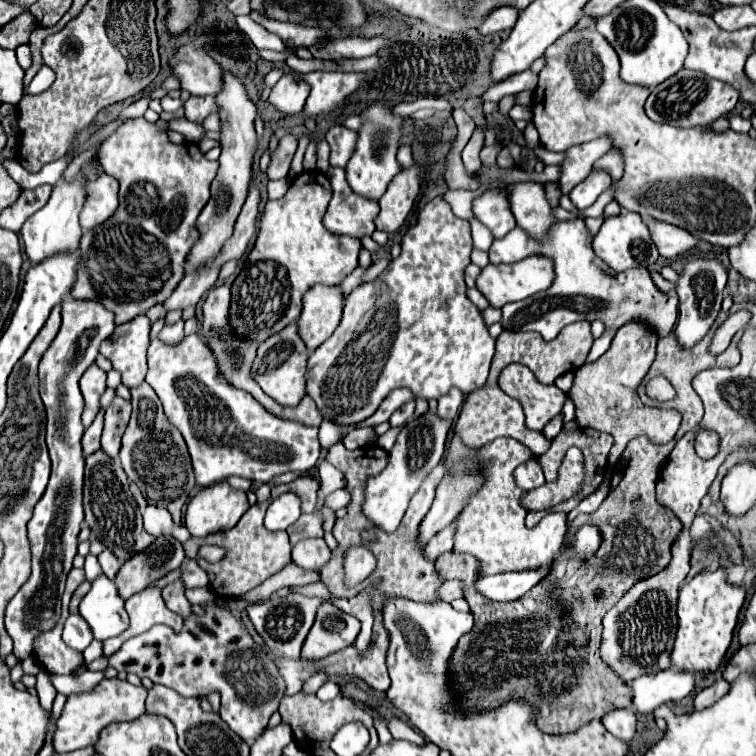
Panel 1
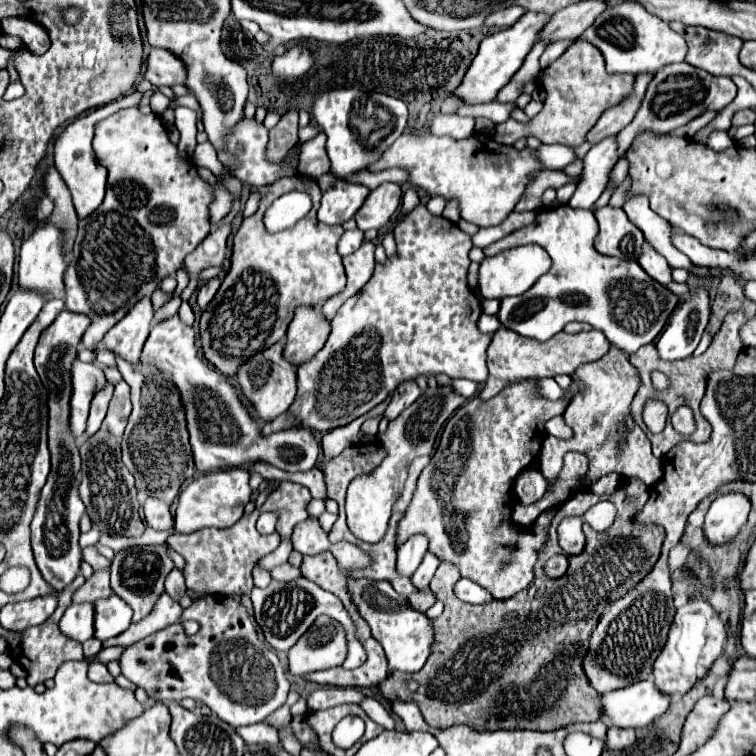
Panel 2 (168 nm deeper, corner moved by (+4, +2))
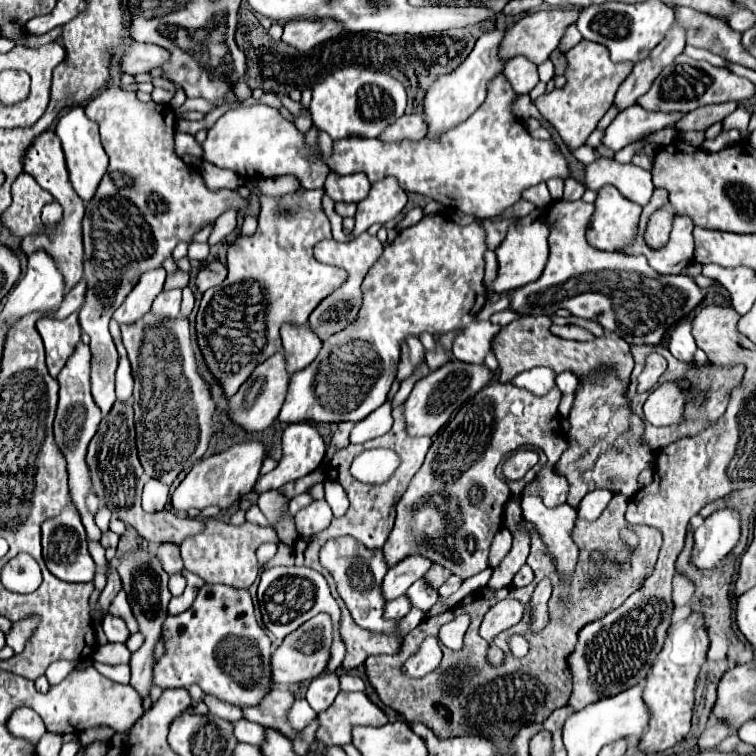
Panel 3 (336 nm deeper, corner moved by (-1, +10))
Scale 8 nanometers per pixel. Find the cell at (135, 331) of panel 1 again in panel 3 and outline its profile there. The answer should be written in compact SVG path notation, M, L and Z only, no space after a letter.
M164 268L142 274L142 278L138 280L138 286L134 286L126 302L114 312L114 320L122 326L122 324L134 324L140 318L144 318L150 312L154 298L162 292L164 280L166 280Z

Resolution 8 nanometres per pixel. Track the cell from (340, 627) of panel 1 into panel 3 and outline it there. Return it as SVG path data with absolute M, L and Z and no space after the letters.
M316 614L308 622L304 622L298 630L288 634L284 642L274 650L272 658L272 678L274 684L292 684L302 680L312 680L320 676L330 660L332 648L332 620L330 614Z

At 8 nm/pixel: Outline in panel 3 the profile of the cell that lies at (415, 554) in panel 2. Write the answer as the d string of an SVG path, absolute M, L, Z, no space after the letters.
M410 554L398 566L392 566L386 574L386 582L382 584L386 600L394 600L402 596L418 578L422 578L430 570L432 562L420 554Z

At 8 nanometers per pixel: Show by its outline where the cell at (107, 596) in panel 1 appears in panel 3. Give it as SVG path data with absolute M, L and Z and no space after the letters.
M106 614L104 620L102 620L102 628L104 628L104 634L106 634L108 642L126 642L126 638L130 636L128 628L126 628L126 622L120 616Z

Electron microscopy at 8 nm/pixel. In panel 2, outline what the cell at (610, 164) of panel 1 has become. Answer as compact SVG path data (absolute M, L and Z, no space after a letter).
M687 62L663 66L651 80L647 94L643 98L643 104L641 104L639 112L635 114L633 122L629 122L629 126L625 126L625 130L621 130L617 134L619 154L623 154L631 146L635 136L641 132L647 132L647 130L649 132L671 132L673 128L683 126L683 124L691 122L693 118L701 116L705 110L713 110L713 112L723 110L727 104L733 102L735 96L737 96L737 86L733 84L731 78L713 76Z

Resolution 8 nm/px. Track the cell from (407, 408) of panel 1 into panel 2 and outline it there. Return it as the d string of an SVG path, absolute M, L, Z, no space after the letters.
M405 380L405 382L401 382L401 384L397 386L397 390L393 392L391 402L387 404L385 416L387 416L389 420L397 418L407 406L411 406L411 404L419 398L419 394L421 394L421 390L419 390L419 386L417 386L415 380Z

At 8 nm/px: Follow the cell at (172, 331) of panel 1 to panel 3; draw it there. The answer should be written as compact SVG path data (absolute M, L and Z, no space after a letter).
M176 270L172 276L166 278L166 284L164 284L164 290L172 290L172 288L186 288L188 286L188 274L184 274L182 270Z

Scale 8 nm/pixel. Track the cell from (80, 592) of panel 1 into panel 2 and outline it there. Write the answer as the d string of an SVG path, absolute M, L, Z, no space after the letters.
M97 570L73 596L73 602L95 602L101 598L113 596L113 590L109 586L109 572Z

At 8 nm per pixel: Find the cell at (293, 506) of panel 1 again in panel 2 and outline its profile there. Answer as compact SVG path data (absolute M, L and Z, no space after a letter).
M263 512L257 520L257 530L261 534L271 534L275 532L275 522L277 522L277 516L273 512Z

